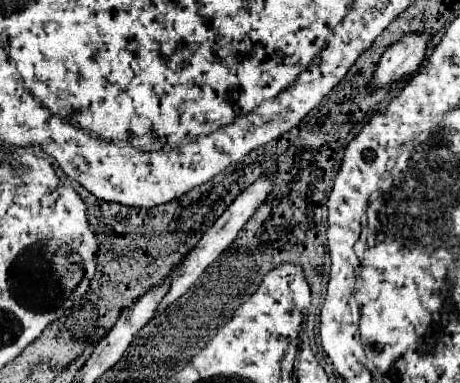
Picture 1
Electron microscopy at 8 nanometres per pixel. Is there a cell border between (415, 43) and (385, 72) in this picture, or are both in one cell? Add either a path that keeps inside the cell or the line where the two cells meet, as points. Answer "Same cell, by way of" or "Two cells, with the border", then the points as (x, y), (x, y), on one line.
Same cell, by way of (401, 57)

